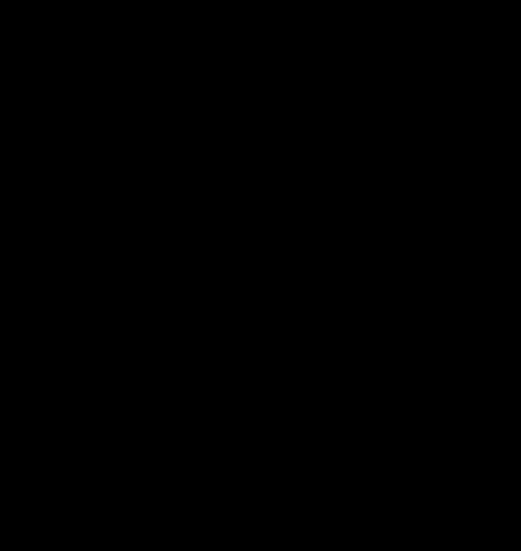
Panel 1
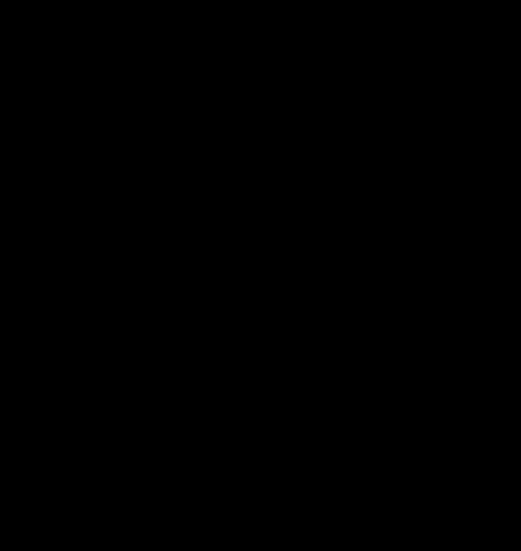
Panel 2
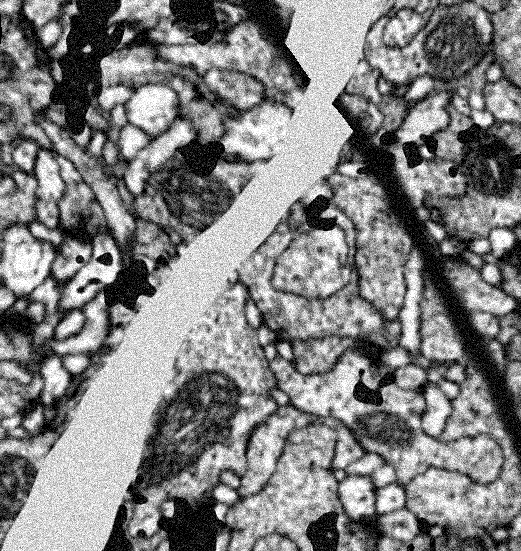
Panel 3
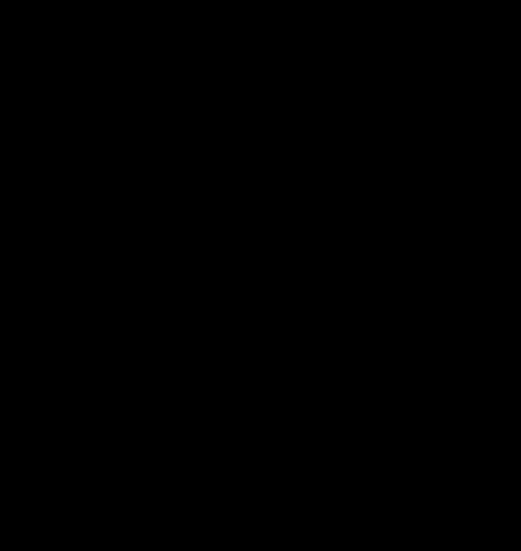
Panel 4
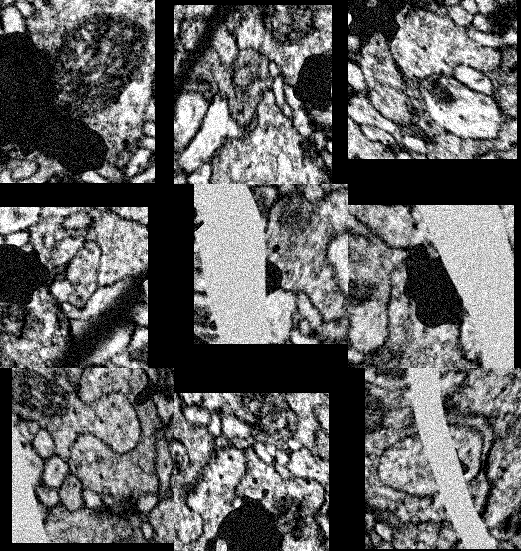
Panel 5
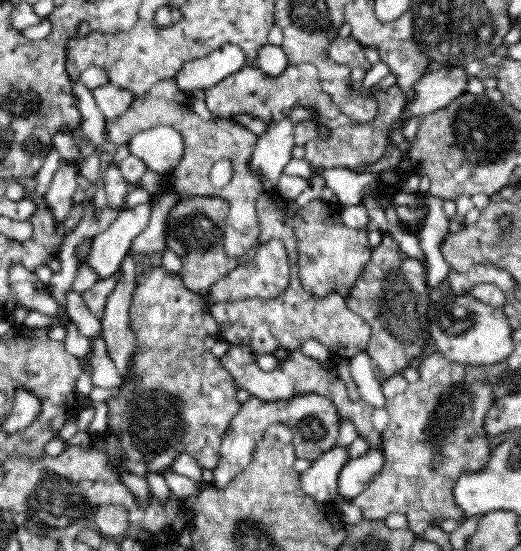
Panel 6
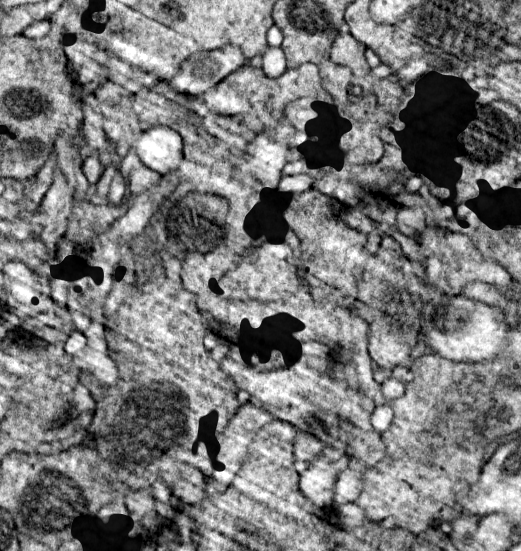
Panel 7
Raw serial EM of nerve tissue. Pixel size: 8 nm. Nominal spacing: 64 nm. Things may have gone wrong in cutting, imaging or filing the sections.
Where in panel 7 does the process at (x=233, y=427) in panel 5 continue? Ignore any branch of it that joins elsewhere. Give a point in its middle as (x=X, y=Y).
(x=409, y=74)

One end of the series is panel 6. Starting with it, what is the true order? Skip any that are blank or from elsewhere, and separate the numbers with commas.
6, 7, 3, 5

